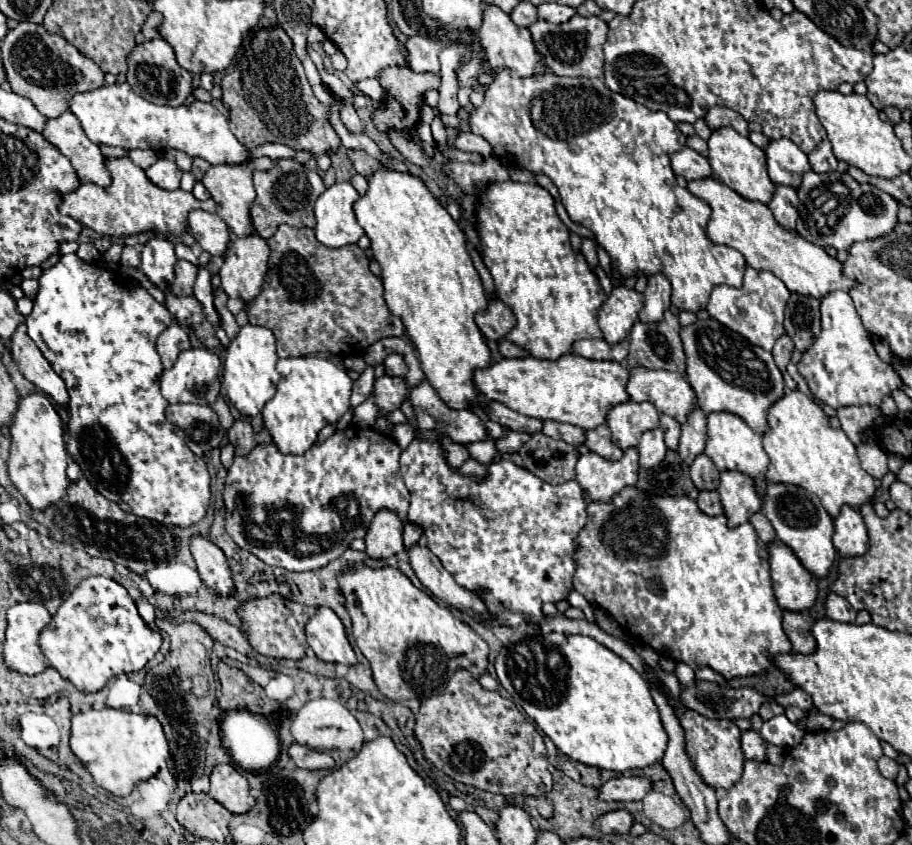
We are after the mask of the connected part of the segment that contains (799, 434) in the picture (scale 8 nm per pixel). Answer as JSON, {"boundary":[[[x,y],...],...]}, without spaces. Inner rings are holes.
{"boundary":[[[786,390],[768,410],[768,430],[762,436],[764,450],[770,458],[766,480],[796,484],[816,494],[828,514],[834,518],[842,504],[862,506],[876,492],[874,478],[862,470],[854,444],[842,430],[830,426],[824,410],[800,390]]]}

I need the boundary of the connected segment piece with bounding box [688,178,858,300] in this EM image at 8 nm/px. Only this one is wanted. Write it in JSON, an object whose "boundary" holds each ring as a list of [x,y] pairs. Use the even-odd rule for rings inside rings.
{"boundary":[[[714,178],[688,182],[688,190],[694,196],[706,200],[712,208],[712,216],[706,228],[708,238],[714,244],[724,244],[738,250],[750,268],[772,272],[786,284],[790,292],[822,300],[834,290],[848,292],[850,288],[858,286],[858,282],[850,282],[850,278],[842,274],[844,264],[838,258],[826,254],[822,246],[808,242],[796,230],[786,230],[784,226],[780,226],[766,204],[742,198],[738,192],[730,190]]]}

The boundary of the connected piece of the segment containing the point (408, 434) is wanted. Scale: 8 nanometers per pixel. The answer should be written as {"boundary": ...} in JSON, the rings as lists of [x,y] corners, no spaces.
{"boundary":[[[398,424],[392,436],[400,448],[406,448],[412,442],[412,426],[410,424]]]}

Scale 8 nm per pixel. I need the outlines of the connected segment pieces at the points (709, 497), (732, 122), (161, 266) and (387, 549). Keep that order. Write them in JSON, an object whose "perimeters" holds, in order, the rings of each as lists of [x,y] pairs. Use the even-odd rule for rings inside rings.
{"perimeters":[[[[704,490],[704,492],[700,492],[700,496],[698,496],[698,506],[700,506],[700,510],[702,510],[704,514],[710,514],[710,516],[718,516],[718,514],[724,512],[716,490]]],[[[712,106],[706,116],[704,116],[706,124],[710,126],[710,130],[718,130],[722,126],[732,126],[734,130],[738,130],[742,136],[748,136],[748,122],[734,110],[726,108],[726,106]]],[[[154,234],[142,248],[140,270],[154,282],[158,288],[166,288],[174,280],[174,244],[162,234]]],[[[378,510],[372,518],[370,530],[366,534],[366,552],[372,558],[390,558],[404,550],[404,524],[398,514],[390,510]]]]}

